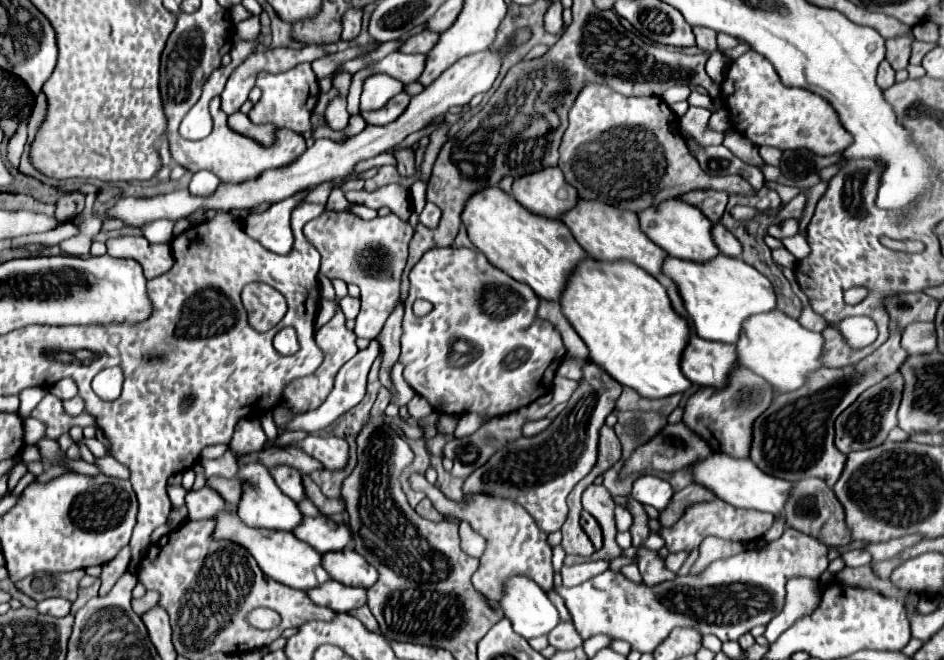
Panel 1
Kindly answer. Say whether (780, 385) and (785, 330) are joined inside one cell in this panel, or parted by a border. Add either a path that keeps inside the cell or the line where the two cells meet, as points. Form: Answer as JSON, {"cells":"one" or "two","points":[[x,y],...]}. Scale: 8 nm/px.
{"cells":"one","points":[[784,358]]}

